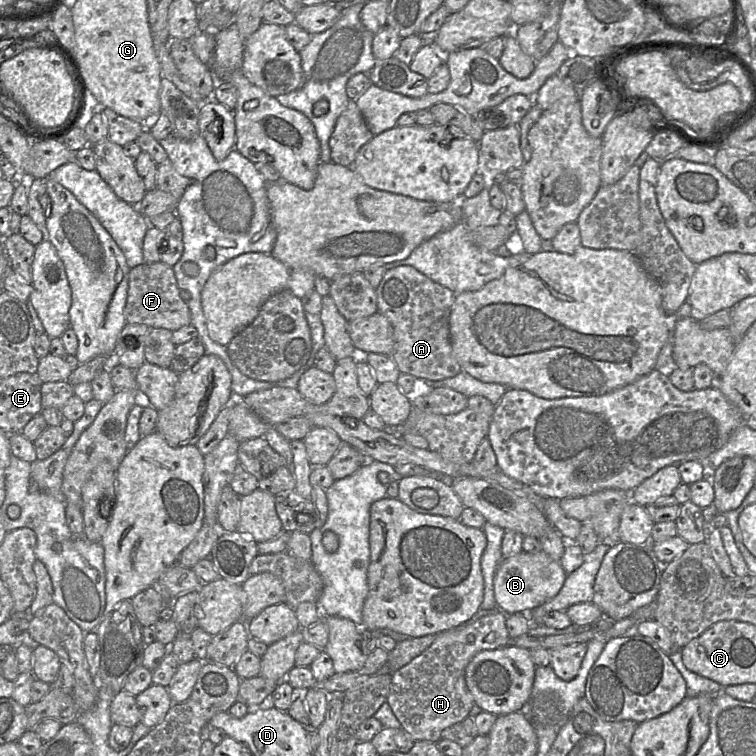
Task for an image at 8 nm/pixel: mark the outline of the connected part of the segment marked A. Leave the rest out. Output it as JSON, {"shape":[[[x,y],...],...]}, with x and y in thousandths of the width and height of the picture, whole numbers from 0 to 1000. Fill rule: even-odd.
{"shape":[[[532,351],[511,358],[497,381],[497,389],[500,413],[509,418],[520,433],[522,456],[516,472],[530,493],[562,504],[585,504],[611,491],[601,472],[595,451],[594,422],[603,392],[597,384],[571,372],[548,353]]]}

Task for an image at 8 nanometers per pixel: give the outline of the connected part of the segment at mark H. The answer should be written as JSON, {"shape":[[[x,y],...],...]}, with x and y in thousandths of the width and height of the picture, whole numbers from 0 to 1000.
{"shape":[[[660,806],[635,816],[623,825],[610,825],[579,839],[578,845],[554,868],[520,890],[512,929],[530,962],[542,971],[548,980],[578,983],[583,979],[587,964],[612,954],[622,944],[628,931],[615,898],[615,886],[623,872],[639,860],[652,860],[673,853],[677,847],[669,831],[671,813]]]}

